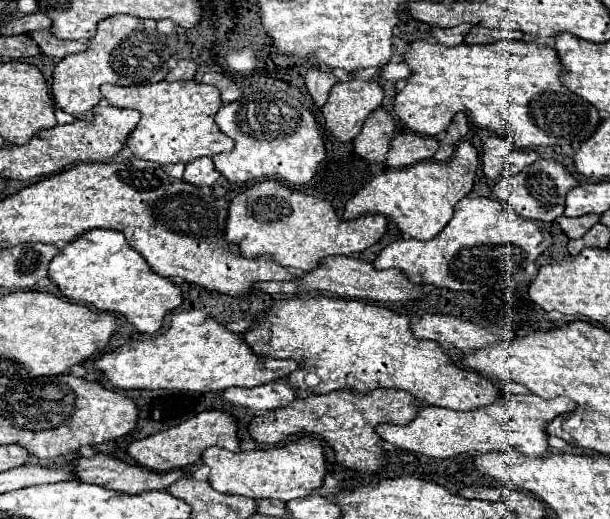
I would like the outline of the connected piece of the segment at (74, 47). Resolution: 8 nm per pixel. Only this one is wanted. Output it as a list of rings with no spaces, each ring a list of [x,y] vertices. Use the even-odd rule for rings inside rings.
[[[41,30],[41,32],[31,32],[29,34],[41,48],[41,52],[45,56],[53,56],[53,58],[65,58],[69,54],[77,54],[77,52],[85,52],[87,44],[85,42],[73,42],[73,40],[59,40],[55,38],[49,30]]]

